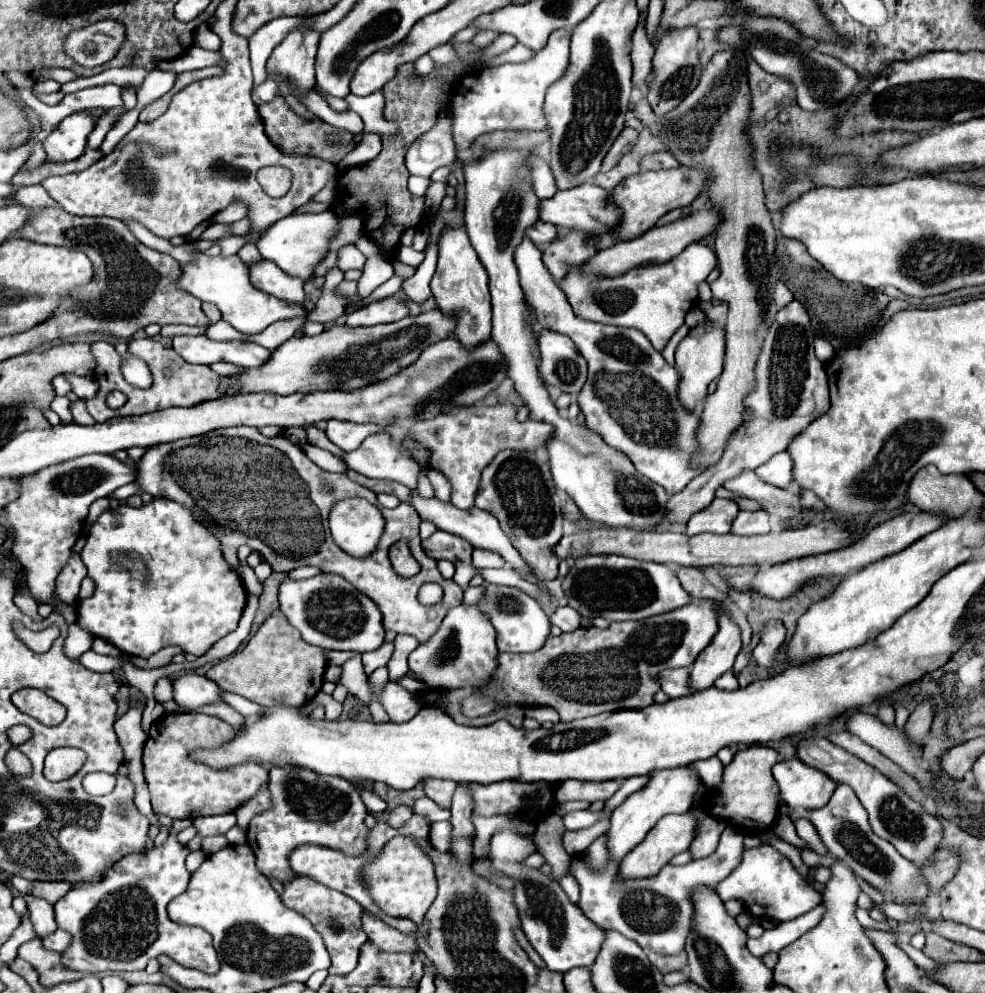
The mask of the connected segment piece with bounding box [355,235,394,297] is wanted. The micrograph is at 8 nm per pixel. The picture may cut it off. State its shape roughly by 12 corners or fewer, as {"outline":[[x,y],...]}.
{"outline":[[369,237],[357,249],[367,257],[357,281],[359,295],[371,295],[394,275]]}

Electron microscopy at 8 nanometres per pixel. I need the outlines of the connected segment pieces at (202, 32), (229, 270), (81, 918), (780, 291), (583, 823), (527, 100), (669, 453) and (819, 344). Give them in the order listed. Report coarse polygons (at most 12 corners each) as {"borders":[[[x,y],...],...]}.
{"borders":[[[201,25],[194,44],[209,51],[219,51],[221,39]],[[199,253],[179,285],[245,335],[305,313],[257,291],[237,255]],[[185,845],[119,859],[55,903],[67,969],[157,955],[215,975],[213,937],[173,923]],[[777,281],[773,301],[781,309],[793,301],[791,291]],[[573,811],[563,817],[567,831],[587,829],[601,817],[599,812]],[[569,31],[527,63],[455,85],[455,147],[497,129],[543,131],[545,91],[569,65]],[[523,237],[537,323],[589,363],[587,427],[669,495],[691,467],[699,411],[641,331],[575,317]],[[825,337],[815,339],[815,355],[827,361],[835,355],[831,341]]]}

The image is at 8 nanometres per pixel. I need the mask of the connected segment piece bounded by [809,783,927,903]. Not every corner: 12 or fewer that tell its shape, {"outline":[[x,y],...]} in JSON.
{"outline":[[839,783],[809,811],[825,847],[893,901],[919,903],[919,867],[879,839]]}

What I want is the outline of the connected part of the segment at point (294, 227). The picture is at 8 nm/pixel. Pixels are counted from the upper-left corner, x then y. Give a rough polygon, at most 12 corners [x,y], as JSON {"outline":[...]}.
{"outline":[[331,211],[287,215],[255,245],[307,281],[327,255],[339,219]]}

